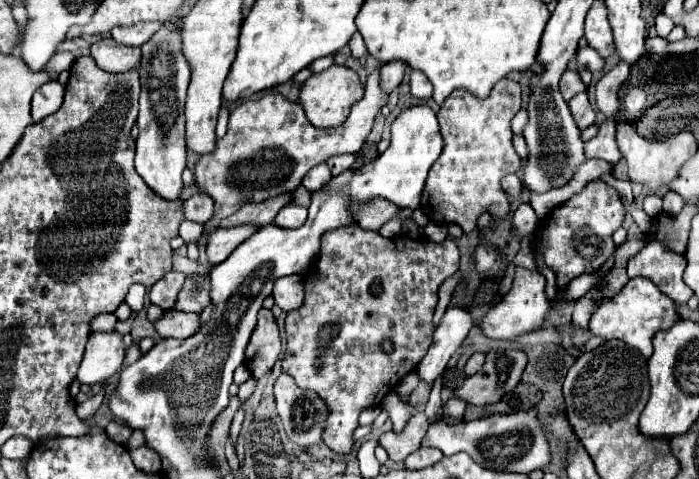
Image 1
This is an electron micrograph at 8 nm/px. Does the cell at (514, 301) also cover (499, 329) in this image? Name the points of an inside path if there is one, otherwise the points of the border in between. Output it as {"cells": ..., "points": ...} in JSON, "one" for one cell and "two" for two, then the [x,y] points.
{"cells":"one","points":[[509,316]]}

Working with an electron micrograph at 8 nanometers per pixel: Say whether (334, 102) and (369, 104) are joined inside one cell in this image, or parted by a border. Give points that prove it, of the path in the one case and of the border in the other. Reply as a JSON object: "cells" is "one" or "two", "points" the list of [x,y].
{"cells":"two","points":[[299,104],[303,107],[307,120],[315,128],[333,129],[337,126],[342,126],[347,121],[352,107],[364,96],[364,86]]}

